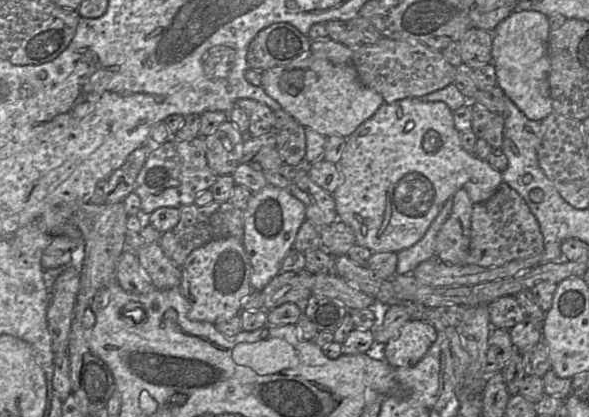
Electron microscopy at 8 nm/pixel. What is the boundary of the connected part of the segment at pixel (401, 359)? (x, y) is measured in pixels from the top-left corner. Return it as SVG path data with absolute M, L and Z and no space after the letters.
M410 319L397 337L382 347L382 357L393 368L411 368L426 354L437 338L436 329L429 323Z

